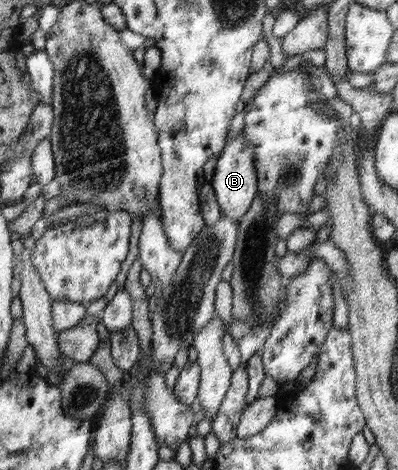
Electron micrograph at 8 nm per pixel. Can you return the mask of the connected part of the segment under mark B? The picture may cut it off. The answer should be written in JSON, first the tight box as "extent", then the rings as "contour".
{"extent":[210,131,259,221],"contour":[[[244,131],[228,141],[228,146],[224,147],[224,151],[217,157],[210,183],[220,205],[222,216],[228,216],[231,220],[239,221],[247,215],[248,210],[251,210],[252,203],[255,202],[256,192],[259,192],[259,175],[256,172],[252,145],[244,137]]]}

